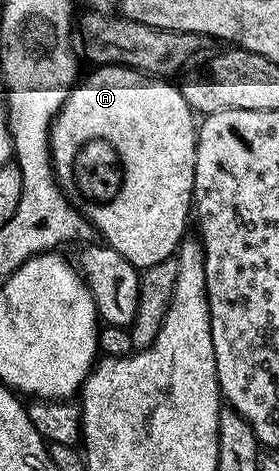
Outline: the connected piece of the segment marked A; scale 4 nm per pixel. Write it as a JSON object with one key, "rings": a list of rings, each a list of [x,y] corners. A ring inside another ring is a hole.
{"rings":[[[119,64],[98,66],[90,77],[83,79],[70,89],[70,96],[64,106],[54,117],[50,125],[50,162],[54,166],[54,176],[72,207],[93,224],[95,233],[110,247],[116,249],[128,262],[141,270],[148,266],[156,266],[156,262],[171,259],[177,253],[178,245],[182,243],[186,232],[186,219],[192,216],[192,197],[194,195],[194,155],[196,154],[196,113],[184,98],[181,87],[166,78],[155,78],[138,72],[136,69],[122,67]]]}

